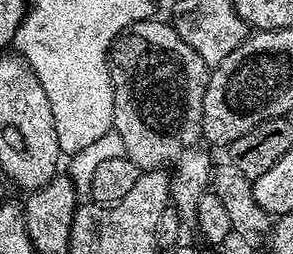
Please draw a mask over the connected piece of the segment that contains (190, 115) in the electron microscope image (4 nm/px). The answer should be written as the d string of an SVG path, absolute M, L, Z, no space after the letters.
M152 17L133 24L112 43L107 68L111 71L113 85L113 131L114 134L119 134L119 139L123 142L122 150L126 158L132 159L140 169L155 169L160 165L167 165L163 163L170 159L180 158L179 168L175 171L176 176L174 175L177 190L173 195L173 206L183 217L194 216L197 201L203 196L209 183L209 165L207 167L205 152L187 151L183 155L183 150L201 143L205 89L211 79L208 63L201 61L201 57L197 57L197 53L193 53L193 49L189 49L189 45L181 41L170 22L162 23L159 17Z

